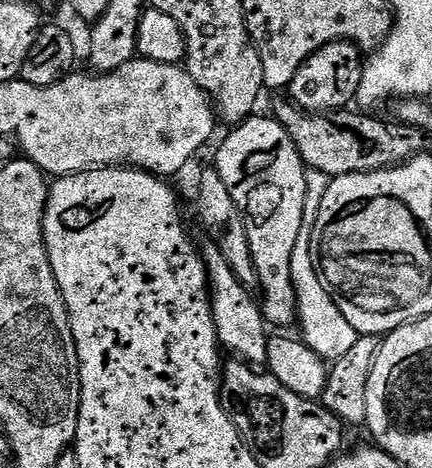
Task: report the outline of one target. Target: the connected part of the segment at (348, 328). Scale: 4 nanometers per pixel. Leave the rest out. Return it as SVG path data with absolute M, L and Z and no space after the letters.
M306 170L306 205L302 217L302 229L298 233L298 245L294 245L294 257L290 257L290 273L292 274L292 287L296 290L296 313L298 316L299 334L304 344L314 353L318 353L325 361L331 361L342 357L354 345L357 339L354 325L342 317L342 309L334 305L330 293L322 289L322 281L318 281L318 273L312 264L310 253L310 241L314 221L318 221L318 209L322 205L322 197L326 197L326 189L330 182L330 176L321 171Z

